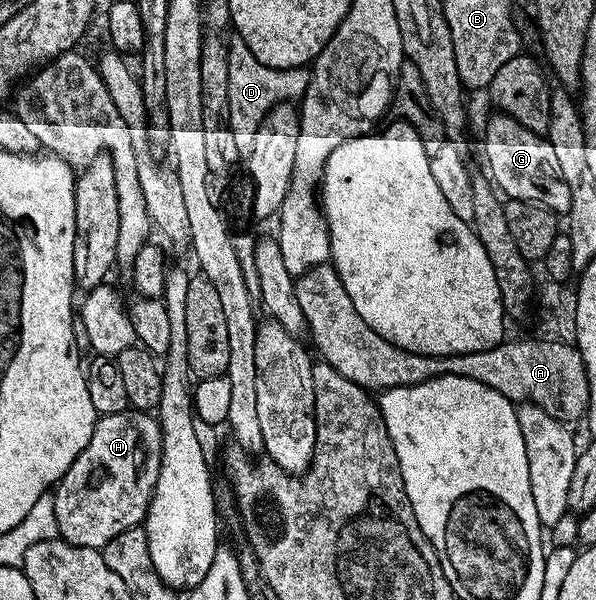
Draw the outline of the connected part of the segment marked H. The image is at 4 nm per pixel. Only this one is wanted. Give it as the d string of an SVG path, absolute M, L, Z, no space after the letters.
M127 410L99 416L88 446L52 492L59 537L72 546L100 550L116 534L139 527L146 519L161 457L162 425L149 411Z

